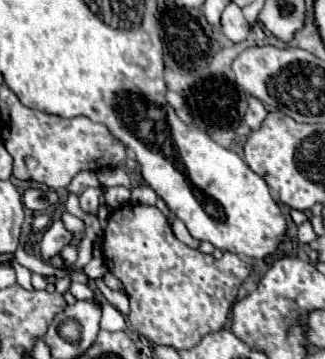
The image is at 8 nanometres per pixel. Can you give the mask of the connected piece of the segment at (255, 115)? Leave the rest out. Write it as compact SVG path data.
M250 95L250 97L248 97L248 111L246 111L246 115L244 115L244 121L248 123L248 127L250 127L250 129L262 127L266 115L268 115L268 111L264 109L264 105Z

